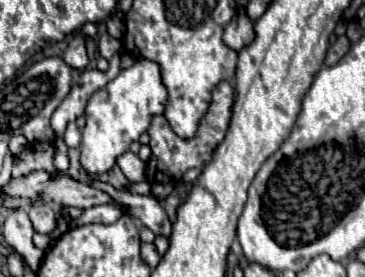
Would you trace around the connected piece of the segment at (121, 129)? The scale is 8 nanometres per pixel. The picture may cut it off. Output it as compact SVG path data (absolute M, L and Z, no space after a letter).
M138 60L108 82L104 90L92 94L86 106L86 126L80 144L80 164L88 176L108 172L116 160L128 152L130 144L144 134L156 114L162 114L168 102L168 90L162 82L160 66L152 60Z

